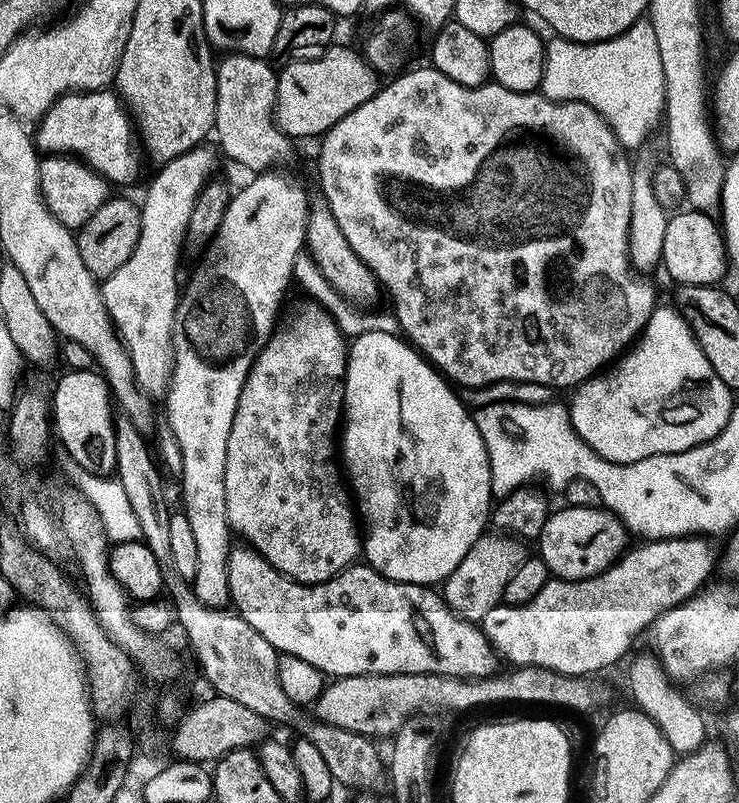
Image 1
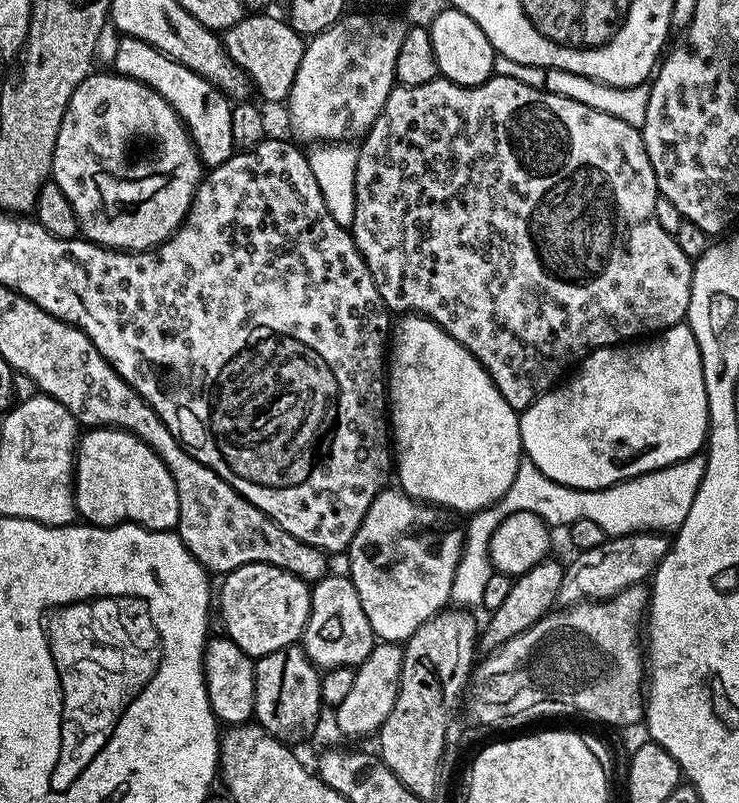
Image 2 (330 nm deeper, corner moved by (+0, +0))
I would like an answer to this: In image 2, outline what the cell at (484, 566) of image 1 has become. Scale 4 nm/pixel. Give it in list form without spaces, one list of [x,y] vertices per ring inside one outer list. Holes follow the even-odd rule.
[[[380,642],[371,654],[355,669],[354,686],[341,704],[335,705],[336,728],[344,736],[368,736],[379,733],[386,722],[400,689],[400,675],[404,662],[404,649],[396,642]]]

